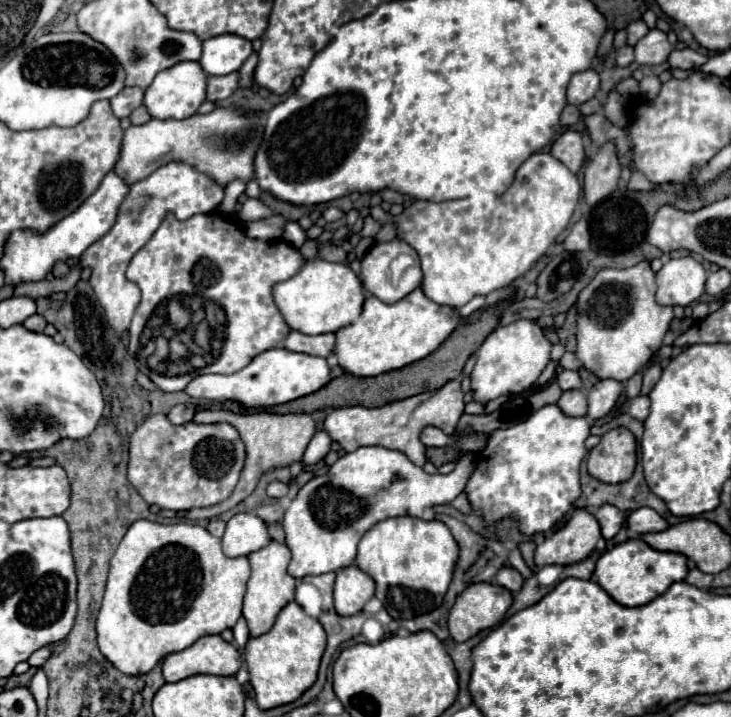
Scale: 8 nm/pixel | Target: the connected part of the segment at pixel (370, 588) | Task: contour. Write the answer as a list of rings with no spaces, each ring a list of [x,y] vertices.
[[[345,567],[337,571],[335,579],[335,609],[339,615],[355,615],[361,613],[365,603],[375,593],[375,581],[363,573],[359,567]]]

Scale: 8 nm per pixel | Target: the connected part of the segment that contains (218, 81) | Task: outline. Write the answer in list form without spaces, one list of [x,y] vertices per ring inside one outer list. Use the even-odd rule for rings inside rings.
[[[237,71],[229,73],[229,75],[221,75],[221,77],[209,77],[207,99],[209,101],[227,99],[237,87],[239,87],[239,73]]]

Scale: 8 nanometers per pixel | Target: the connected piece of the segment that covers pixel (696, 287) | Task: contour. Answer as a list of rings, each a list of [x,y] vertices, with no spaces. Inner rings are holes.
[[[691,255],[669,259],[657,273],[657,301],[661,305],[691,305],[705,291],[707,273]]]

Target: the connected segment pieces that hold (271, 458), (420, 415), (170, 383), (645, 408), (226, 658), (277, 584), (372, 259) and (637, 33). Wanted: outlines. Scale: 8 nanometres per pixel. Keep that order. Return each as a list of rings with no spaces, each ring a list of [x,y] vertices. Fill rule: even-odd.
[[[203,409],[197,411],[193,417],[195,423],[231,423],[233,427],[239,429],[241,439],[247,447],[247,461],[245,467],[241,471],[241,479],[235,487],[235,491],[231,493],[229,499],[225,499],[223,503],[217,503],[213,507],[203,507],[203,509],[191,509],[189,511],[189,519],[199,521],[199,519],[213,519],[223,511],[233,509],[239,501],[243,501],[257,485],[259,477],[265,471],[271,469],[279,469],[279,467],[287,467],[295,461],[301,461],[303,451],[307,447],[307,443],[311,441],[311,437],[315,435],[315,421],[311,415],[307,413],[287,413],[287,415],[277,415],[277,413],[233,413],[227,409]]]
[[[453,379],[435,391],[427,391],[427,393],[419,393],[409,399],[393,401],[383,407],[369,409],[369,407],[353,405],[353,407],[333,409],[325,419],[325,431],[345,451],[355,451],[363,445],[381,445],[381,447],[405,453],[409,457],[409,461],[423,467],[423,463],[427,461],[425,459],[427,447],[421,445],[421,441],[419,441],[421,429],[427,425],[433,425],[449,435],[453,435],[455,425],[457,425],[459,417],[463,415],[463,411],[465,411],[465,401],[463,401],[463,391],[461,391],[461,381]]]
[[[141,365],[139,371],[145,373],[161,391],[183,391],[189,383],[189,377],[157,377],[157,373],[149,373],[145,365]]]
[[[635,397],[631,399],[631,405],[629,405],[629,411],[627,411],[633,419],[639,419],[639,421],[645,421],[647,415],[649,415],[649,397]]]
[[[205,635],[191,647],[165,657],[163,677],[167,683],[175,683],[197,673],[235,675],[241,663],[243,659],[233,643],[227,643],[221,635]]]
[[[271,539],[269,545],[265,545],[265,549],[257,549],[253,553],[249,553],[247,559],[251,563],[251,577],[247,581],[247,593],[245,593],[245,601],[243,601],[243,617],[249,623],[251,637],[259,637],[273,627],[277,613],[293,599],[295,579],[287,573],[291,553],[285,543]]]
[[[395,237],[393,241],[375,241],[373,247],[367,251],[367,255],[361,259],[361,279],[363,279],[363,287],[365,287],[371,295],[379,297],[383,303],[397,303],[397,301],[401,301],[405,295],[409,295],[411,291],[415,291],[415,289],[421,285],[421,265],[419,265],[417,251],[415,251],[409,243],[401,241],[399,237]],[[403,253],[405,253],[405,255],[411,255],[415,263],[403,271],[403,275],[399,277],[399,281],[393,281],[391,261],[393,261],[397,255],[403,255]]]
[[[633,21],[627,25],[627,33],[629,33],[627,43],[635,45],[641,37],[645,37],[645,33],[649,33],[649,27],[645,25],[645,21]]]

